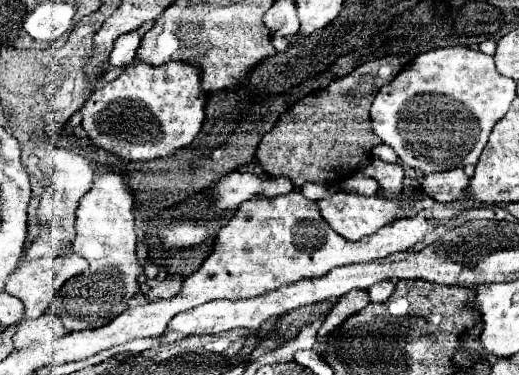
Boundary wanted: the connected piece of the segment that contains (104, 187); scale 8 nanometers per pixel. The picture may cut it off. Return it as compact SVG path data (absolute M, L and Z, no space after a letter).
M95 164L93 186L77 208L77 238L73 246L89 262L89 270L65 282L49 310L61 318L69 332L101 328L129 308L129 300L139 294L139 276L143 270L137 258L133 190L129 190L123 172Z

